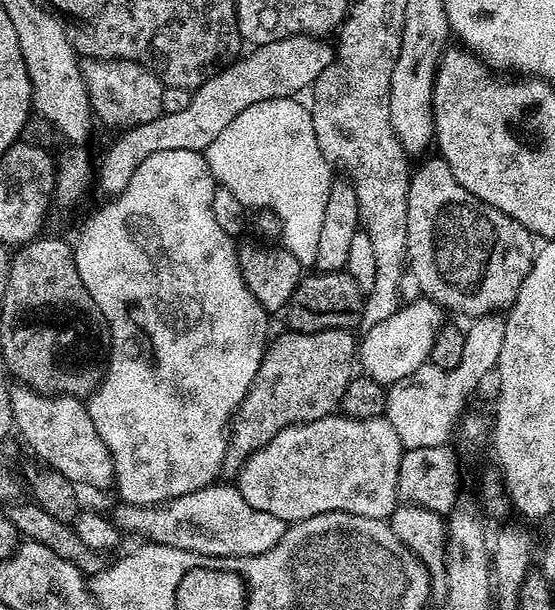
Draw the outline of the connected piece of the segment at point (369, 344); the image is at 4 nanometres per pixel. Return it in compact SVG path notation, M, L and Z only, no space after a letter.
M417 296L414 302L406 301L391 317L383 320L383 324L375 324L375 328L365 330L359 342L359 366L363 369L364 377L374 378L376 382L388 388L393 383L403 380L403 376L409 376L411 372L415 372L419 367L426 365L430 361L433 353L433 345L435 344L435 336L441 331L443 325L442 307L427 297Z

